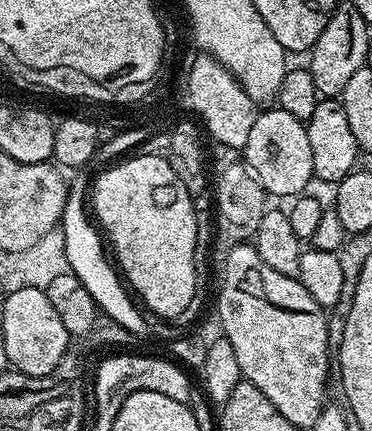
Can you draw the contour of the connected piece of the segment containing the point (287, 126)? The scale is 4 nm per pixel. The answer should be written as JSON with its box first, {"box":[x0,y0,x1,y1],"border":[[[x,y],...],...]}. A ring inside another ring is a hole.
{"box":[242,106,314,198],"border":[[[268,106],[259,113],[251,127],[242,155],[249,171],[269,197],[288,196],[295,198],[305,191],[308,183],[313,183],[314,153],[310,150],[310,134],[305,121],[286,114],[279,106]]]}

